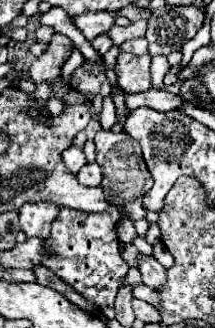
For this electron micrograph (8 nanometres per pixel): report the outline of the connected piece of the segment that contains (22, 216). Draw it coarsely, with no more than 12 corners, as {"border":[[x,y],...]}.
{"border":[[49,202],[23,204],[25,236],[47,238],[59,208]]}

